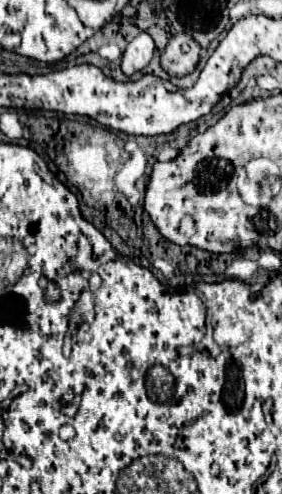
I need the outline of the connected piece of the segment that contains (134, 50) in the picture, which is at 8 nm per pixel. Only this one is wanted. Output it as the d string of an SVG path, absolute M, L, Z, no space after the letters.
M139 33L125 49L123 53L123 61L121 61L121 69L127 77L143 71L151 59L155 55L155 43L151 39L149 33Z

